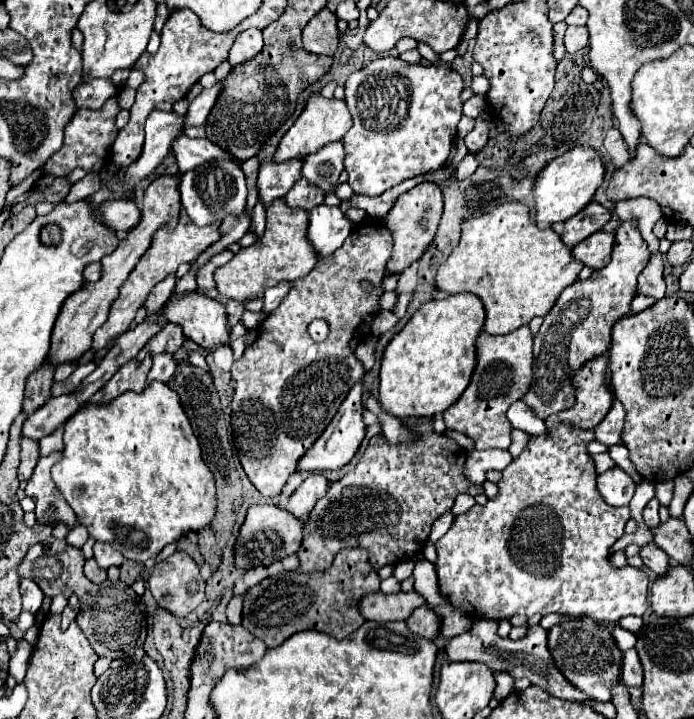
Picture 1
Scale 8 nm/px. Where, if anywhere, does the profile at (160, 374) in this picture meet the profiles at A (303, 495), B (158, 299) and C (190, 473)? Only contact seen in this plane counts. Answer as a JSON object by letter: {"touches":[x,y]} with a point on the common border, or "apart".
{"A":"apart","B":"apart","C":{"touches":[155,380]}}

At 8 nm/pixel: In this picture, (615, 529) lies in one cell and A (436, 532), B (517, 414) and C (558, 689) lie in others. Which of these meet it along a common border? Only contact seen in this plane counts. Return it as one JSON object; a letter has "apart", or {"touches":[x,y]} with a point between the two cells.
{"A":{"touches":[446,531]},"B":{"touches":[541,436]},"C":{"touches":[486,619]}}

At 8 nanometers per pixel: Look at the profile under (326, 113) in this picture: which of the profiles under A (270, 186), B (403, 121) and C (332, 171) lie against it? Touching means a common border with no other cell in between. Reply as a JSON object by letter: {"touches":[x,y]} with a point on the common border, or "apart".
{"A":{"touches":[287,159]},"B":{"touches":[351,119]},"C":{"touches":[322,147]}}

